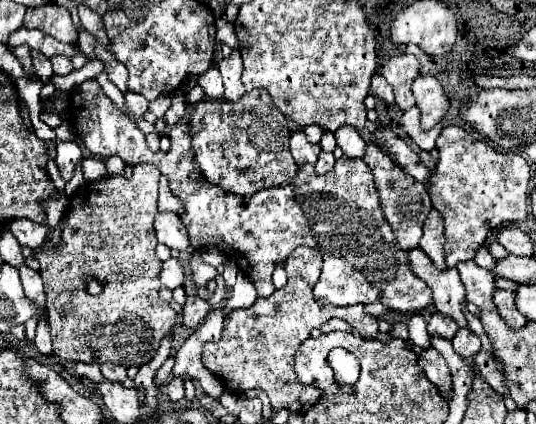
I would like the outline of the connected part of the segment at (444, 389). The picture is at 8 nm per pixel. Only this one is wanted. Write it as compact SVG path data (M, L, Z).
M430 348L418 356L418 362L424 368L426 378L438 388L440 396L452 398L452 378L450 378L450 372L442 354L436 348Z

